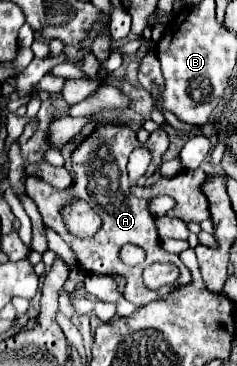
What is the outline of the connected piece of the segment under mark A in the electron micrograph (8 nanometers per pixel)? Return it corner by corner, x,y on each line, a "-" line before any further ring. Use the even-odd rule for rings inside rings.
110,122
110,124
96,124
94,132
90,136
86,136
76,150
72,152
72,170
74,170
74,182
72,186
58,190
54,186
44,184
40,178
36,176
28,176
26,180
26,192
28,196
36,202
38,212
42,214
42,220
48,228
56,230
66,244
72,248
72,252
76,254
76,260
80,264
82,270
92,272
92,274
112,274
112,276
124,276
126,278
126,290
124,290
124,298
136,306
144,306
150,304
152,300
160,300
162,296
170,294
170,292
152,292
144,286
142,282
142,266
126,266
120,262
118,252
124,244
136,244
140,248
146,250
146,262
144,264
152,264
152,262
174,262
174,264
182,264
180,258
176,254
168,254
164,248
160,248
160,238
154,226
154,216
148,210
148,200
138,200
134,194
130,194
128,190
128,174
126,174
126,164
128,164
128,156
134,148
138,146
148,146
148,150
152,152
152,162
148,172
138,180
138,184
144,184
148,176
152,176
160,164
162,164
162,156
170,146
168,134
164,130
160,132
152,132
146,140
146,144
140,144
140,140
136,138
136,132
122,122
-
70,198
82,198
86,200
100,216
102,216
102,230
92,236
92,238
76,238
72,236
66,226
62,224
60,218
60,208
64,206
64,202
68,202

